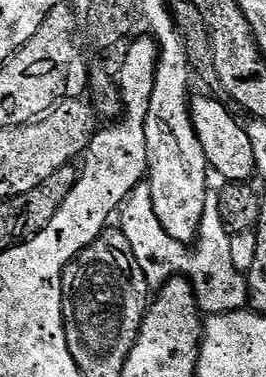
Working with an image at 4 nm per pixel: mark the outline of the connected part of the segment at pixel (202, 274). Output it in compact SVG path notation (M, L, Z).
M146 182L139 184L124 200L122 216L121 231L125 238L129 238L129 246L133 246L133 258L137 258L137 266L141 266L152 290L162 288L173 279L186 278L195 291L200 313L216 316L226 312L242 312L248 307L247 277L237 270L237 266L233 266L229 251L232 233L228 232L221 218L218 199L208 198L205 202L205 214L201 218L201 228L193 246L177 242L177 238L171 238L165 226L157 222L153 198Z

